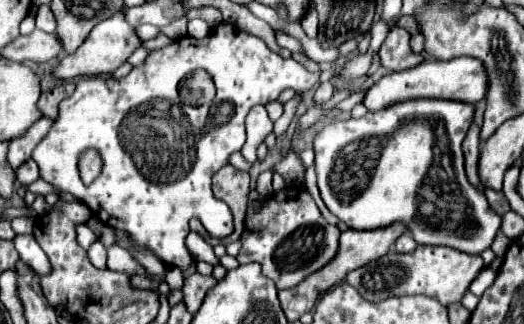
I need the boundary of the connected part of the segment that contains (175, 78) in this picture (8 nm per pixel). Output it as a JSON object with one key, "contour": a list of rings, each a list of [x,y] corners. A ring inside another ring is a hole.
{"contour":[[[221,21],[203,39],[183,35],[179,39],[173,39],[163,49],[149,51],[147,59],[141,65],[133,67],[131,73],[123,79],[113,79],[109,75],[81,79],[75,93],[59,103],[59,117],[53,121],[45,139],[35,147],[33,159],[41,169],[41,179],[61,191],[75,195],[91,209],[93,217],[109,227],[129,231],[131,239],[137,245],[151,247],[163,263],[187,269],[193,261],[191,253],[185,247],[191,217],[200,219],[212,237],[227,237],[233,233],[231,209],[227,207],[227,203],[219,201],[213,195],[211,177],[229,163],[231,153],[241,151],[241,147],[245,145],[245,117],[249,115],[249,111],[261,101],[275,101],[283,89],[309,91],[317,83],[321,72],[309,72],[295,59],[281,59],[265,45],[263,39],[251,35],[231,21]],[[195,69],[205,69],[211,75],[217,95],[211,105],[185,105],[183,119],[183,103],[179,99],[177,85],[187,73]],[[89,147],[95,147],[101,153],[103,171],[91,185],[83,185],[77,171],[77,157]]]}

